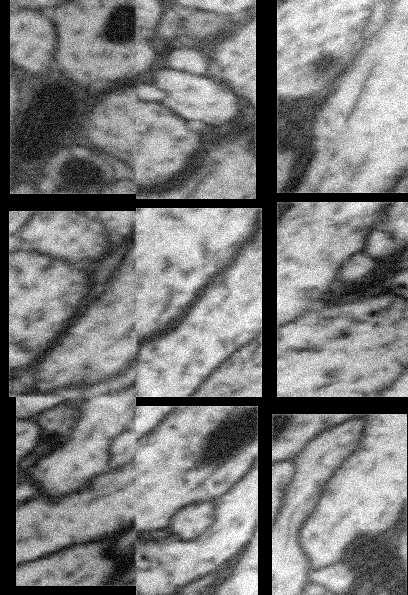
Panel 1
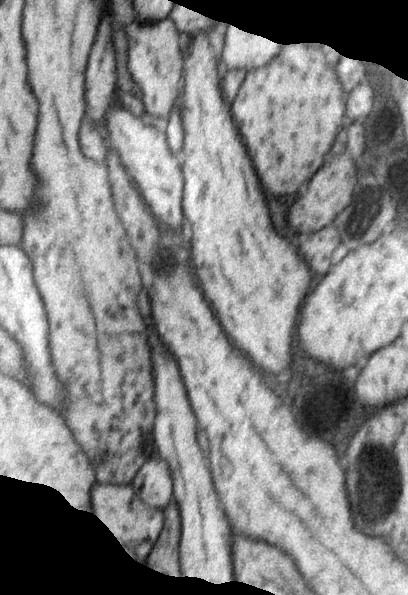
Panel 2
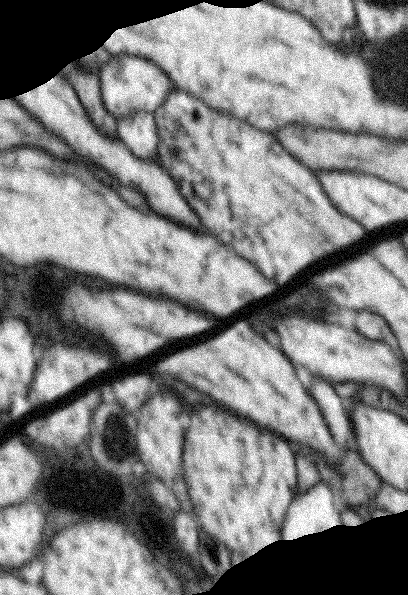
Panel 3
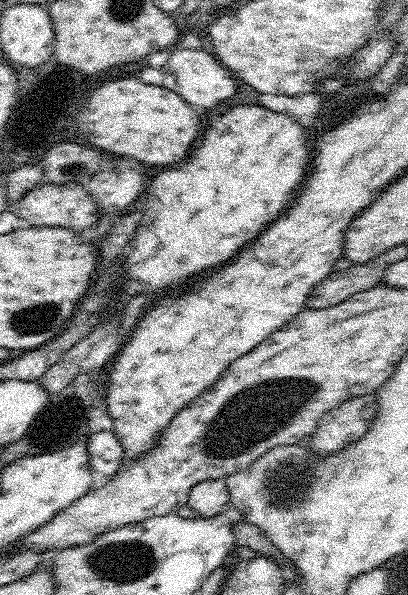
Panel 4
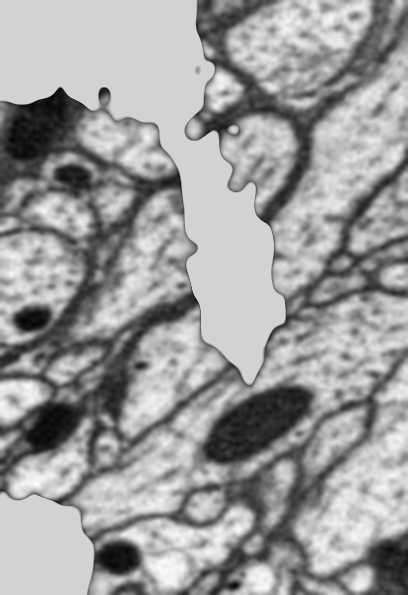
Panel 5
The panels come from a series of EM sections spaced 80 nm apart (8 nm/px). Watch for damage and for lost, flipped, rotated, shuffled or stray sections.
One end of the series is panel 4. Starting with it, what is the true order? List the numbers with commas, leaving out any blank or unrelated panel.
4, 5, 1, 3, 2

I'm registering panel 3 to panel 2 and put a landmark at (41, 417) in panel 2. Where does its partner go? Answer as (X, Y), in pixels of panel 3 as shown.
(265, 113)

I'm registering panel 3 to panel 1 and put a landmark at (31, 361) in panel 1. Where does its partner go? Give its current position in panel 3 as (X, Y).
(282, 435)

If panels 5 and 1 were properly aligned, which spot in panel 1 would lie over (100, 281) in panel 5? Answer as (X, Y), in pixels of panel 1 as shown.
(106, 297)

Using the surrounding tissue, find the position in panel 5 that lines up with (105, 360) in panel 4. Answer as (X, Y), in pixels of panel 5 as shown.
(106, 359)

